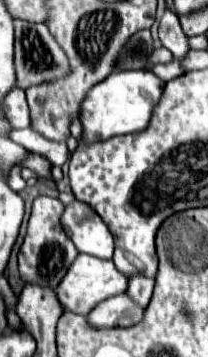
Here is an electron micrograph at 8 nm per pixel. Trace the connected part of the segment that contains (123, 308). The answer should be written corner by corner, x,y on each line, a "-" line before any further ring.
123,292
95,306
87,314
87,320
97,328
115,328
115,326
135,326
143,320
143,316
145,308
135,304
135,300
127,292

